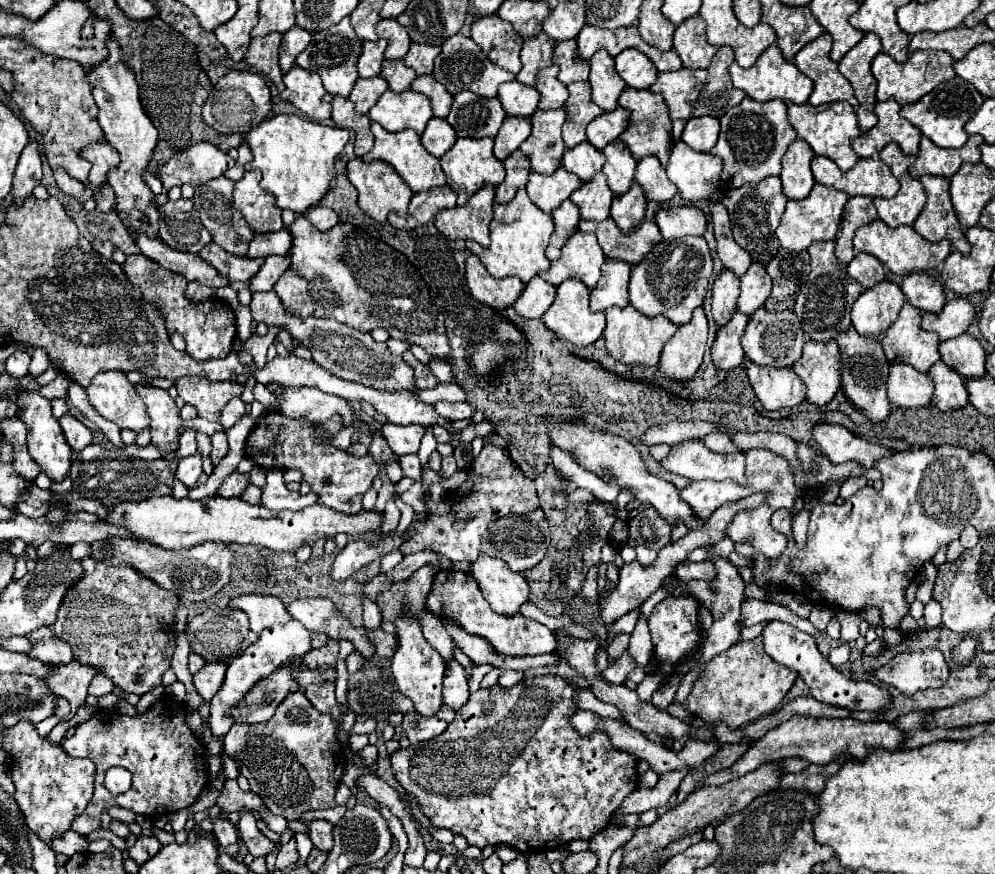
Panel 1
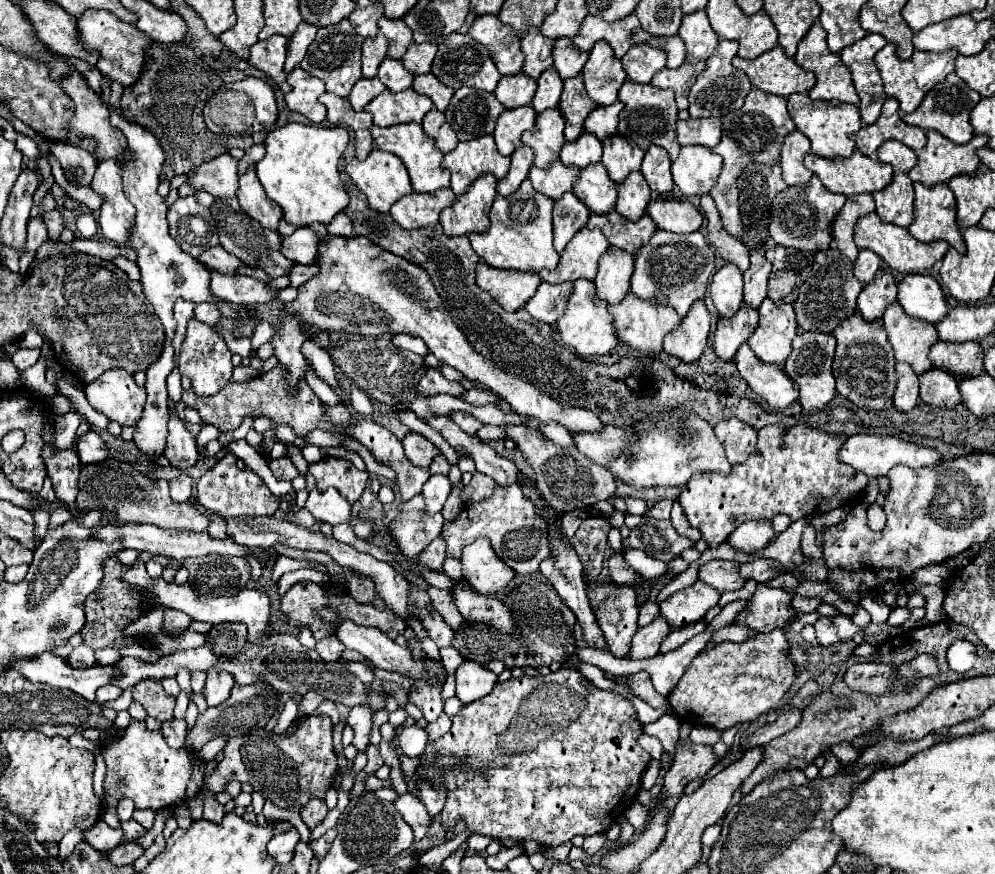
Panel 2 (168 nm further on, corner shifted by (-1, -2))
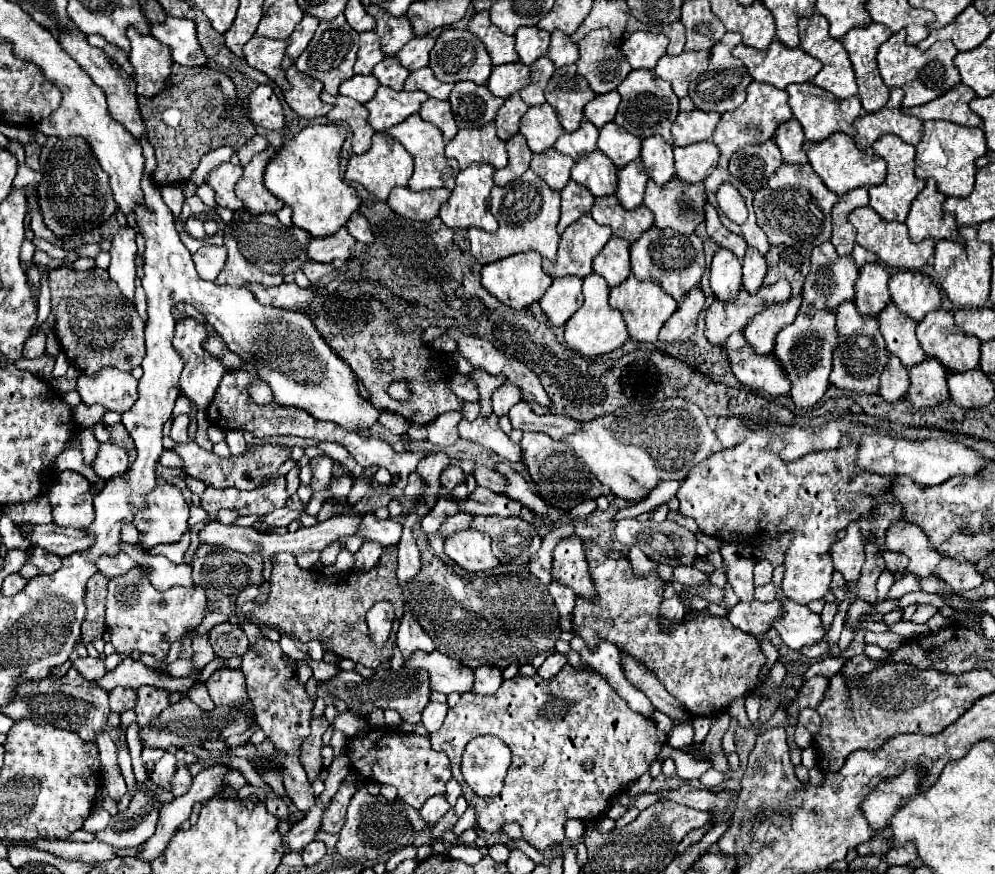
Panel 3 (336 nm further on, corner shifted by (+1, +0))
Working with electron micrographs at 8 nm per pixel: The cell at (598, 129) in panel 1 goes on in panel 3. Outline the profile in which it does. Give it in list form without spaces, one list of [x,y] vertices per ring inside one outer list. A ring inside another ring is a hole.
[[[616,90],[600,94],[584,108],[584,118],[590,120],[596,128],[604,128],[610,120],[614,120],[618,104],[620,104],[620,94]]]

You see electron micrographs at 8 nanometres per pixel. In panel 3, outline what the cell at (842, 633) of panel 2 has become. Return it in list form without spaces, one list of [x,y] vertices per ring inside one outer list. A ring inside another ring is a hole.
[[[894,622],[894,624],[888,626],[888,630],[900,634],[902,638],[912,638],[912,636],[928,634],[930,632],[928,624],[914,624],[914,622]]]

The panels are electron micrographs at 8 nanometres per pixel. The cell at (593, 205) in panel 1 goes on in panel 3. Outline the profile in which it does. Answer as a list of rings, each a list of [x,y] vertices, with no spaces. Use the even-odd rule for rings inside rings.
[[[592,152],[580,158],[572,168],[572,180],[586,186],[592,196],[612,196],[616,192],[616,166],[602,152]]]

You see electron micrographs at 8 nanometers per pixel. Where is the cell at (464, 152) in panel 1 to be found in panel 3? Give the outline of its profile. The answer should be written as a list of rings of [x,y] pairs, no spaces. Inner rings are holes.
[[[488,124],[478,130],[460,130],[446,144],[446,158],[458,160],[460,170],[474,162],[484,162],[498,168],[504,168],[508,154],[504,142],[496,136],[496,126]]]

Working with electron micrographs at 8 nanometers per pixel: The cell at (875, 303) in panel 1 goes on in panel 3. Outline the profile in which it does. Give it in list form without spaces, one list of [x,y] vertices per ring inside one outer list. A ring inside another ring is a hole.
[[[866,264],[856,282],[856,308],[864,316],[878,316],[890,302],[888,272],[882,264]]]

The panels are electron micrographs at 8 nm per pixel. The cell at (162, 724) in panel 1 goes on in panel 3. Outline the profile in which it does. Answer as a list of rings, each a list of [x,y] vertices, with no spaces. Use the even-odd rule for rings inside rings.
[[[166,752],[166,754],[162,756],[162,760],[154,766],[154,770],[150,772],[150,780],[152,780],[156,786],[160,786],[162,790],[172,792],[172,778],[174,778],[174,774],[176,774],[176,758],[170,754],[172,760],[168,760],[168,754],[170,754],[170,752]]]

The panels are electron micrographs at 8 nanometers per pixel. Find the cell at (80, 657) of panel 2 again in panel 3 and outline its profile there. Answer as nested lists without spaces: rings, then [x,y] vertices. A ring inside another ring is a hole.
[[[80,656],[72,662],[72,666],[88,680],[96,680],[96,678],[104,676],[104,672],[106,672],[104,660],[102,658],[92,658],[92,656]]]

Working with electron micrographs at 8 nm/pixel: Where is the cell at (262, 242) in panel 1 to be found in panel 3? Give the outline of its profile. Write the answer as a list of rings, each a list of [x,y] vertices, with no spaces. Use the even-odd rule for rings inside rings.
[[[340,228],[328,238],[312,238],[312,242],[308,242],[308,258],[324,264],[336,262],[336,268],[340,268],[344,262],[348,262],[348,258],[352,258],[354,244],[356,240],[344,228]]]

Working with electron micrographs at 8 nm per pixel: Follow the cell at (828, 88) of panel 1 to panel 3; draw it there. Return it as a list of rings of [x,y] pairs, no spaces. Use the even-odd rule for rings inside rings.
[[[814,14],[810,18],[800,18],[798,28],[800,28],[800,48],[806,54],[810,54],[812,58],[816,58],[816,60],[820,60],[824,64],[822,70],[818,72],[818,76],[812,80],[812,84],[832,92],[840,100],[856,96],[858,94],[858,84],[856,84],[856,78],[854,78],[854,68],[852,68],[852,64],[848,60],[848,52],[844,50],[842,42],[834,40],[828,34],[828,20],[824,16],[820,16],[820,14]]]

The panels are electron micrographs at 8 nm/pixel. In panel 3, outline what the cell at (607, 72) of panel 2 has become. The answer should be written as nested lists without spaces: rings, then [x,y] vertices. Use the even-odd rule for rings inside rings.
[[[608,28],[592,30],[578,42],[580,60],[576,62],[580,76],[588,78],[588,84],[596,94],[616,90],[616,86],[632,70],[620,46],[612,40]]]

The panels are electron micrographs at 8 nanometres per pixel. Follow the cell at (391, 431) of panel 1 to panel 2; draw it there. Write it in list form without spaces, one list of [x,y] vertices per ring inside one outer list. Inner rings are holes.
[[[408,434],[404,440],[404,452],[406,452],[406,458],[414,464],[414,466],[422,466],[422,468],[428,468],[432,464],[432,460],[440,454],[440,450],[424,436],[420,434]]]

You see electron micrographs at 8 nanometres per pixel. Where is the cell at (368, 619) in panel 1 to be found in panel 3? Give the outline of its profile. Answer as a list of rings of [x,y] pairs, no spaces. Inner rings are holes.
[[[364,542],[360,546],[360,550],[354,554],[354,566],[352,570],[354,572],[368,572],[376,566],[376,562],[380,560],[382,556],[382,546],[376,544],[376,542]]]

